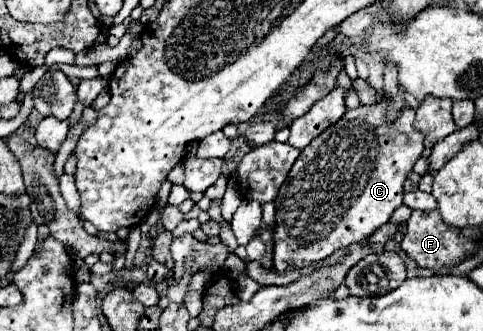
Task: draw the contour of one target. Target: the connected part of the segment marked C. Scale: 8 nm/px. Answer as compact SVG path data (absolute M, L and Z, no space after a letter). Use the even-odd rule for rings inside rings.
M380 98L376 104L346 110L334 126L316 136L300 152L274 200L278 224L274 230L274 268L278 272L284 272L288 266L300 268L322 260L338 248L372 236L402 204L404 182L424 150L424 134L414 128L414 108L410 106L404 106L396 120L388 120L388 102L388 98Z

